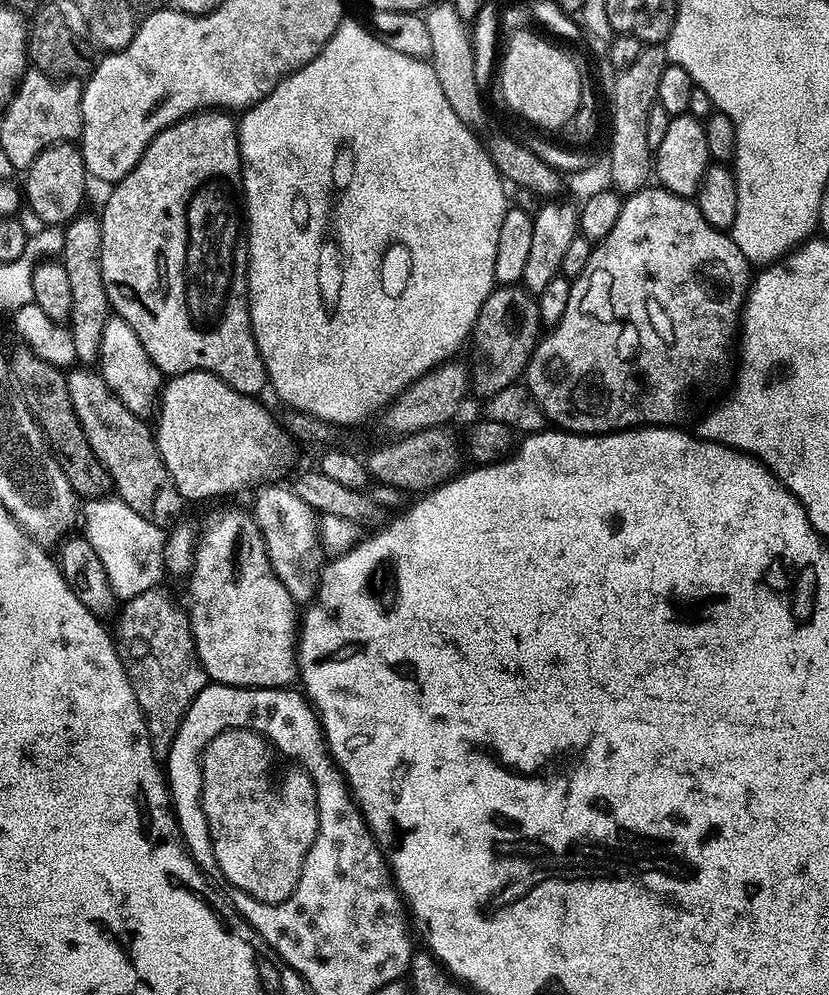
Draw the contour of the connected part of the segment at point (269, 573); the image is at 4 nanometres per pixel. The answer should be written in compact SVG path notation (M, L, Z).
M224 508L216 512L204 524L204 533L199 533L196 549L192 558L192 571L187 577L188 592L192 595L190 619L192 622L192 637L196 643L196 656L207 674L209 681L217 684L233 684L236 688L287 688L295 685L298 680L298 605L290 598L290 590L282 586L282 582L274 574L270 564L268 551L264 545L264 536L256 525L255 515L251 511L243 512L240 508Z

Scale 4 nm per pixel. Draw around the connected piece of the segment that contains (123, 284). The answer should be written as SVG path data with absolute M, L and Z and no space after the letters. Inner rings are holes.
M205 110L193 112L185 120L179 120L166 130L162 130L146 146L142 158L126 174L126 178L117 180L111 185L108 201L104 204L104 213L99 213L100 229L102 230L102 282L106 286L106 294L111 311L121 316L138 334L138 342L146 346L146 354L158 366L161 373L169 377L180 376L184 372L213 372L228 383L234 390L256 398L263 388L269 387L268 371L262 362L262 354L258 354L258 346L254 342L252 323L248 313L248 237L246 235L246 220L242 215L242 204L238 199L240 179L240 138L238 124L231 120L224 110Z

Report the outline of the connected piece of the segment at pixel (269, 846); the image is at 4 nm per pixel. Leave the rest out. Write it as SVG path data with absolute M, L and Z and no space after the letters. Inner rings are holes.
M228 728L222 734L213 734L202 746L198 768L200 782L196 790L200 790L202 810L206 812L208 843L218 873L212 883L225 897L238 894L252 904L280 904L292 899L296 893L292 882L296 878L298 862L318 824L314 792L302 774L302 760L286 752L267 734L251 732L248 728Z

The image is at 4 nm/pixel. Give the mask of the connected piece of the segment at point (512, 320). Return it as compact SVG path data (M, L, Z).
M496 286L492 293L482 302L482 310L478 310L476 324L472 328L470 348L472 344L472 365L467 365L466 371L470 377L470 388L474 393L491 398L499 391L517 383L525 375L532 352L542 336L540 323L540 306L537 297L523 286Z

